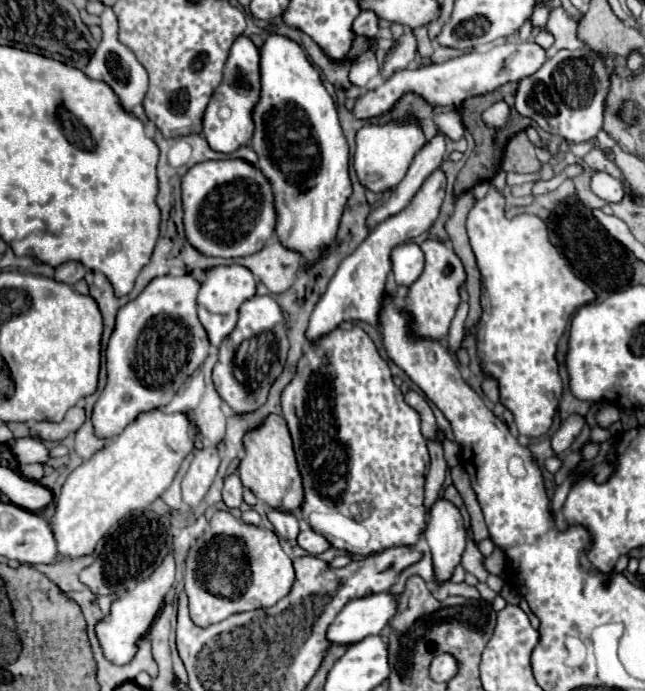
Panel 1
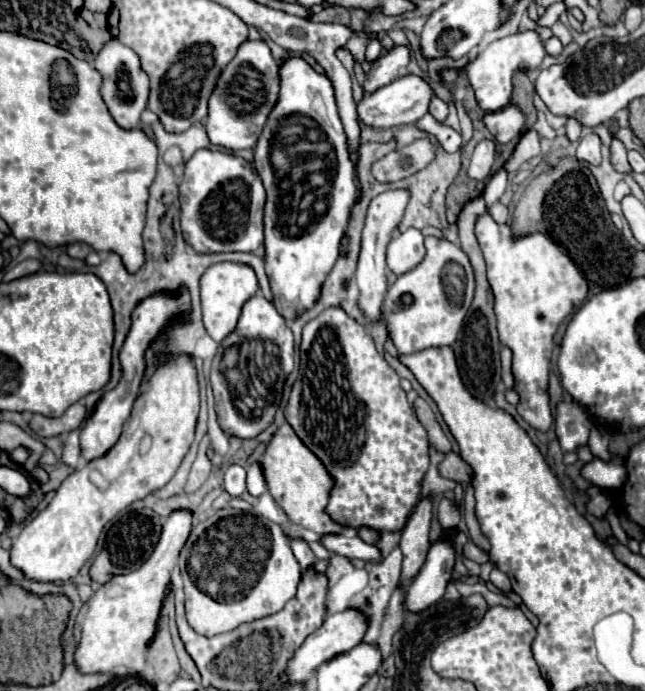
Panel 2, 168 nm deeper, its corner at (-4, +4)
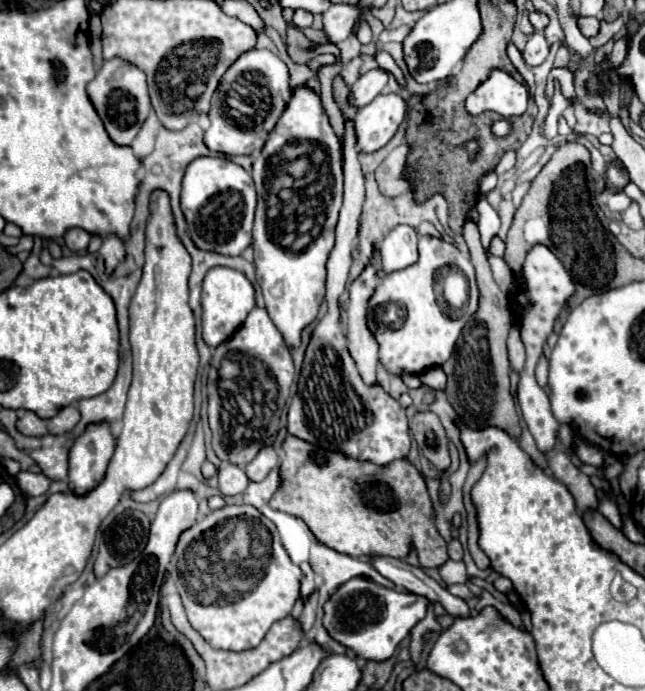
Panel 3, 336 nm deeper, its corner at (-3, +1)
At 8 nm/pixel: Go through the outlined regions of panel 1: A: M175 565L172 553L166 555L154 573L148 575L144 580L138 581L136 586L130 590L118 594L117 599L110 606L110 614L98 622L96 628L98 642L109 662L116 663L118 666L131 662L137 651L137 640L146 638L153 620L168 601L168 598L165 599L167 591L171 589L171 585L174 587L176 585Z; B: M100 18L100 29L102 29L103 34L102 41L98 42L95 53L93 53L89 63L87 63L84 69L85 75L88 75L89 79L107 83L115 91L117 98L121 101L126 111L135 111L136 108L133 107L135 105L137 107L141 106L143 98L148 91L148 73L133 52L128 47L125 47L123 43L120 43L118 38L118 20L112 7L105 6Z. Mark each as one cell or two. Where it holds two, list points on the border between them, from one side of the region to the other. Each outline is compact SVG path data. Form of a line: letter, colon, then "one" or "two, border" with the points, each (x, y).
A: one
B: one

